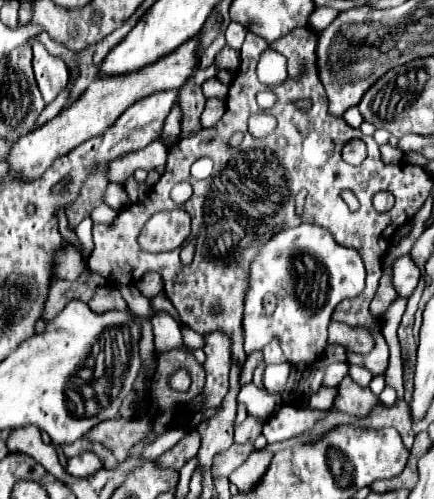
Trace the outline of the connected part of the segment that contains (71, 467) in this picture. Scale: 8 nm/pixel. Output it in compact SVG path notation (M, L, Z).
M89 451L67 459L67 465L65 465L65 471L73 477L89 477L91 473L97 473L99 469L103 469L101 459Z

